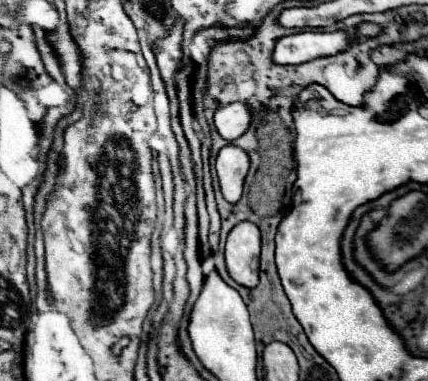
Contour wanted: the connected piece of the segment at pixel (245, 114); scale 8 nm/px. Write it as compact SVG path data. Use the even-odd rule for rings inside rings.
M231 103L227 107L221 107L215 113L213 127L223 139L233 141L251 127L253 119L255 119L255 113L247 103Z

